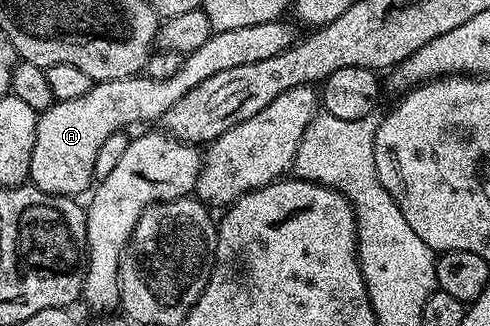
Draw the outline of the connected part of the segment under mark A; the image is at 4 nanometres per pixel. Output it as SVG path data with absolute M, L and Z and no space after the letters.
M286 22L244 25L240 29L213 32L204 45L183 58L180 69L176 69L172 77L131 77L107 83L95 82L84 97L54 102L38 116L29 182L49 195L78 197L81 191L89 192L95 182L96 153L100 153L100 145L104 145L112 133L129 128L129 123L138 123L141 119L161 120L162 115L172 109L180 97L184 97L184 93L196 89L200 81L208 81L208 77L224 73L224 69L252 65L252 61L268 61L268 57L284 53L284 49L296 42L295 24Z

